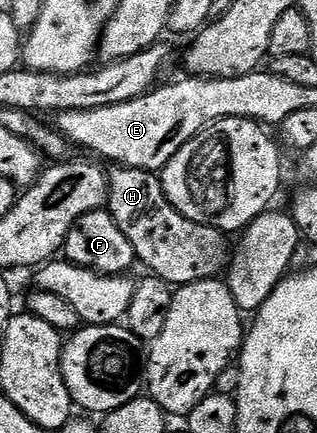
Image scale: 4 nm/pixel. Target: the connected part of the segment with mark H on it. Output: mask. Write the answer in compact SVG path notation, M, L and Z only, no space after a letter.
M113 167L107 175L106 208L117 227L128 237L135 257L143 261L155 277L164 279L171 286L180 287L217 277L229 263L227 235L184 217L168 200L161 179L153 171Z

